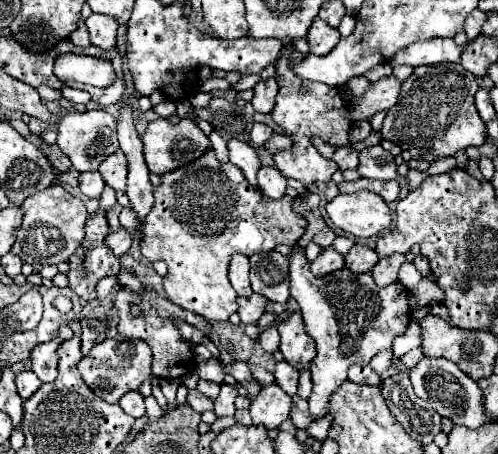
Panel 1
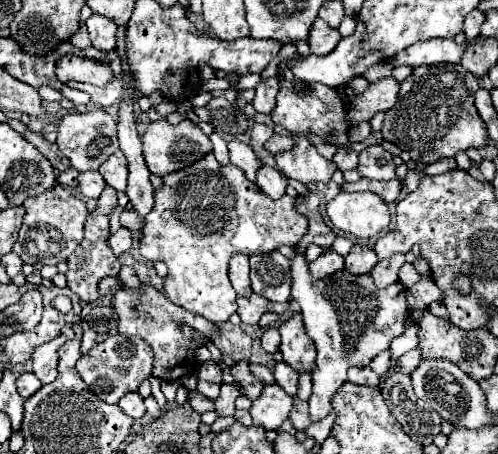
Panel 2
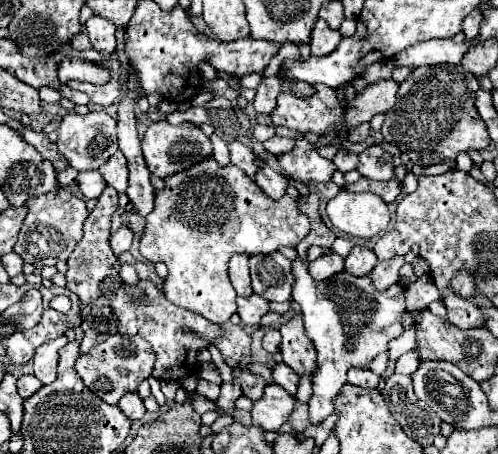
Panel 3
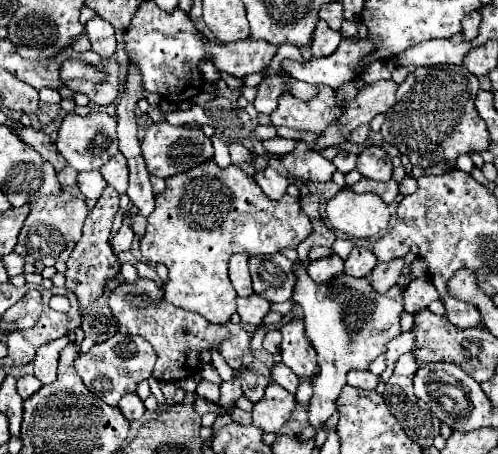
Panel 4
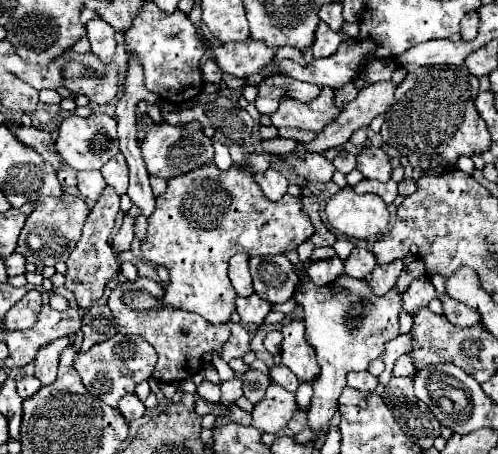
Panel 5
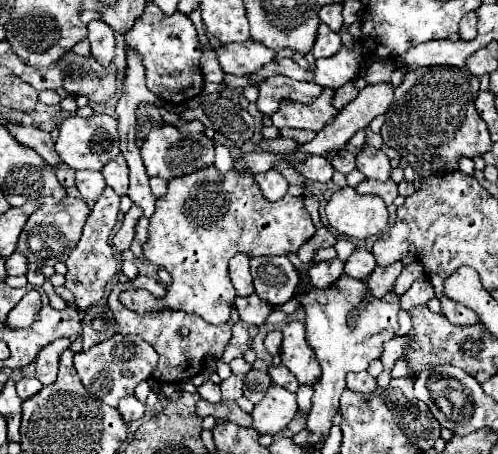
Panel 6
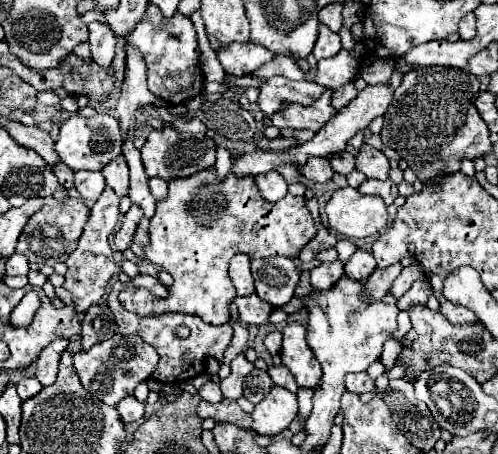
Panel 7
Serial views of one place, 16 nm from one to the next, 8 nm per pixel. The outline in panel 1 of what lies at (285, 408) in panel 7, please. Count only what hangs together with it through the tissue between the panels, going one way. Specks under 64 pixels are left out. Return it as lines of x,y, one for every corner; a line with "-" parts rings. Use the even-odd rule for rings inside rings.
278,384
264,386
258,398
254,398
250,406
252,422
264,426
266,430
278,428
288,418
290,408
292,408
292,398

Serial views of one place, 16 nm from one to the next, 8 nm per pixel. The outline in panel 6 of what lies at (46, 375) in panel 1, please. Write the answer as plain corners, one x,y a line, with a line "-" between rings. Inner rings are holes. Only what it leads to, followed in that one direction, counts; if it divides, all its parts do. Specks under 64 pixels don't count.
60,338
60,340
54,340
52,344
48,344
46,348
40,350
40,356
36,358
36,378
44,386
54,384
56,374
58,374
60,354
62,354
62,350
68,348
68,344
70,344
68,338

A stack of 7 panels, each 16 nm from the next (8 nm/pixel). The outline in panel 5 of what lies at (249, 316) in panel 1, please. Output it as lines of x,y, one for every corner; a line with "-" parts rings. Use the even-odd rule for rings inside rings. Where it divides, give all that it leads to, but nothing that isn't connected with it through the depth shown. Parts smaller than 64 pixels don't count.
258,294
246,296
246,298
236,298
236,310
240,314
240,320
244,324
264,324
264,318
272,310
266,300
262,300

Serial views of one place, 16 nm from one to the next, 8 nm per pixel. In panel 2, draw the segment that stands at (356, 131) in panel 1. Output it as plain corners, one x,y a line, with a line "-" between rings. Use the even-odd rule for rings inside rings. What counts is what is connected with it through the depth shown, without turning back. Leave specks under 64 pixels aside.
362,122
349,131
348,139
351,143
362,142
371,134
371,131
370,123

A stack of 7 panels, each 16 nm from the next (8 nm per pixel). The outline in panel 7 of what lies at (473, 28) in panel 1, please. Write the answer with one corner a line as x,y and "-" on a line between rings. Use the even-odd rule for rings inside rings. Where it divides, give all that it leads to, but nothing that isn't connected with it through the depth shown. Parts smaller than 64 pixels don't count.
472,12
468,16
464,16
464,20
460,20
458,34
462,40
472,40
476,36
476,16

